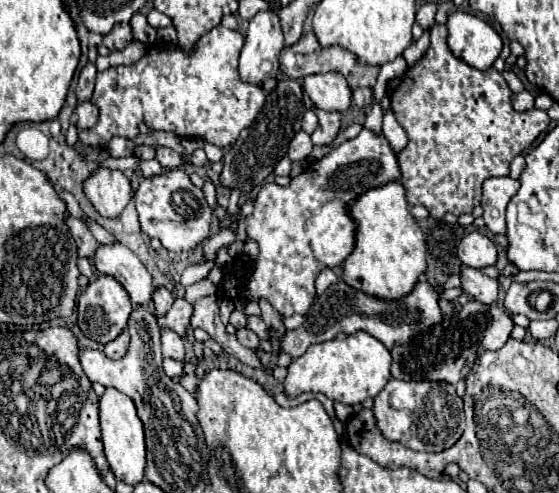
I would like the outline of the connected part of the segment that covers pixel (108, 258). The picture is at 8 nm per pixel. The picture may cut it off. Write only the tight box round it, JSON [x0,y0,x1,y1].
[94,243,154,307]

